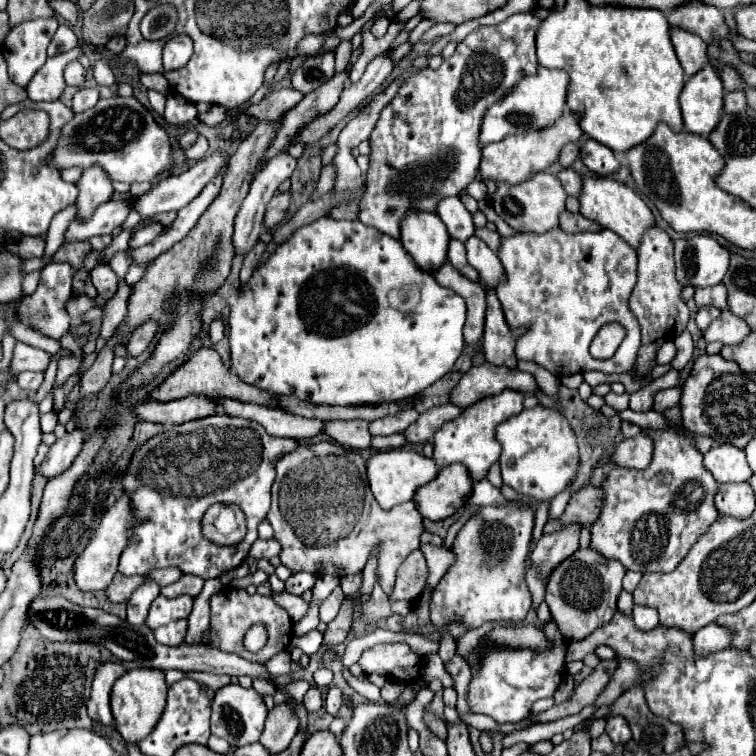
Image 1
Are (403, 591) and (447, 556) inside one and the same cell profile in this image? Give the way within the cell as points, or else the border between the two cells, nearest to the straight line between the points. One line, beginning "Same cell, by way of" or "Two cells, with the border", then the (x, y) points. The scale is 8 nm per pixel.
Two cells, with the border (420, 549), (424, 553), (426, 564), (428, 567), (426, 587)

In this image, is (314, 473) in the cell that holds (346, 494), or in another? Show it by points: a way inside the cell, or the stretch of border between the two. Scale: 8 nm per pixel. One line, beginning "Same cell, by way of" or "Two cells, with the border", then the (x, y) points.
Same cell, by way of (330, 482)

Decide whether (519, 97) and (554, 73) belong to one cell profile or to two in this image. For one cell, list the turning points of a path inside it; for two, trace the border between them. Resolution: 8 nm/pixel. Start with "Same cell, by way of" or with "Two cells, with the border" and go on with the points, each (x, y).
Same cell, by way of (521, 99)

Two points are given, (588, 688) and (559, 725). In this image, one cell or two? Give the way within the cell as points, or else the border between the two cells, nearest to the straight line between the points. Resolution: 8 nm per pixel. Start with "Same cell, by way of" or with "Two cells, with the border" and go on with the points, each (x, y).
Two cells, with the border (535, 722), (550, 723), (565, 718), (566, 716), (578, 714), (578, 712), (581, 712), (586, 706), (589, 706), (590, 704), (594, 703)

